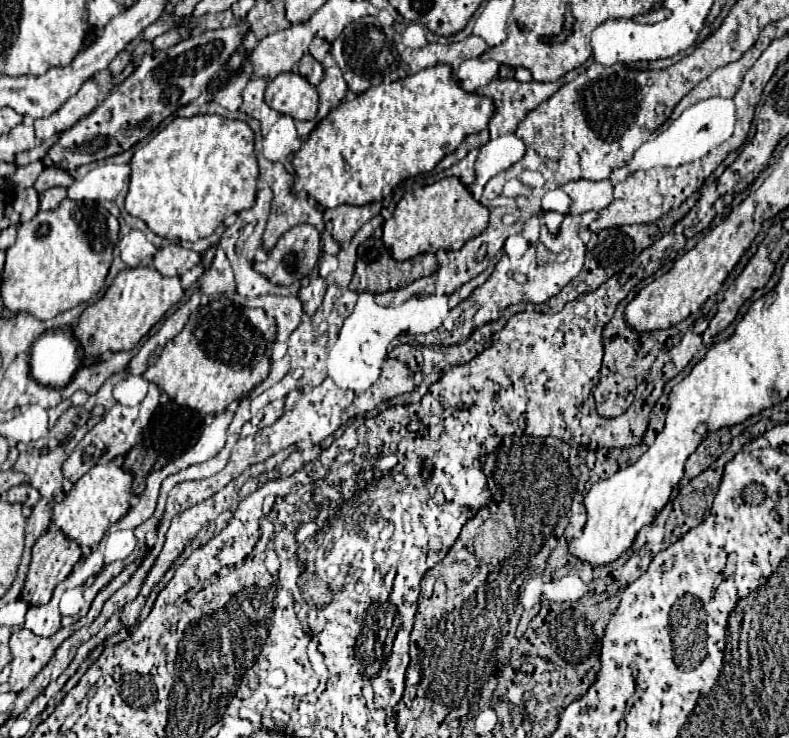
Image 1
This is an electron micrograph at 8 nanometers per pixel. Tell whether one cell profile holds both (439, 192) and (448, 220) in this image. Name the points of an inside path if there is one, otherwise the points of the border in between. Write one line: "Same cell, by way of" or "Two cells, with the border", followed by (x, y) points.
Same cell, by way of (447, 206)

